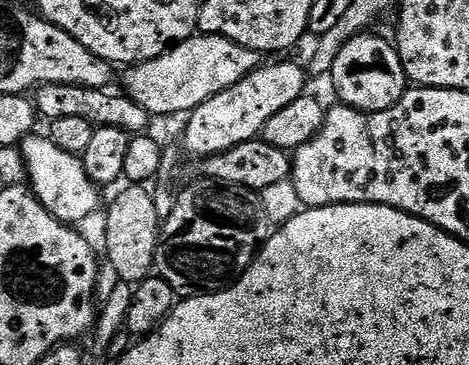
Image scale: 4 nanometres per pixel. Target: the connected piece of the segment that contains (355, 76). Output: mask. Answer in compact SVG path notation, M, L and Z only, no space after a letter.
M360 34L345 42L329 75L329 81L342 103L358 112L380 112L389 110L402 98L409 87L409 81L398 47L390 39Z

